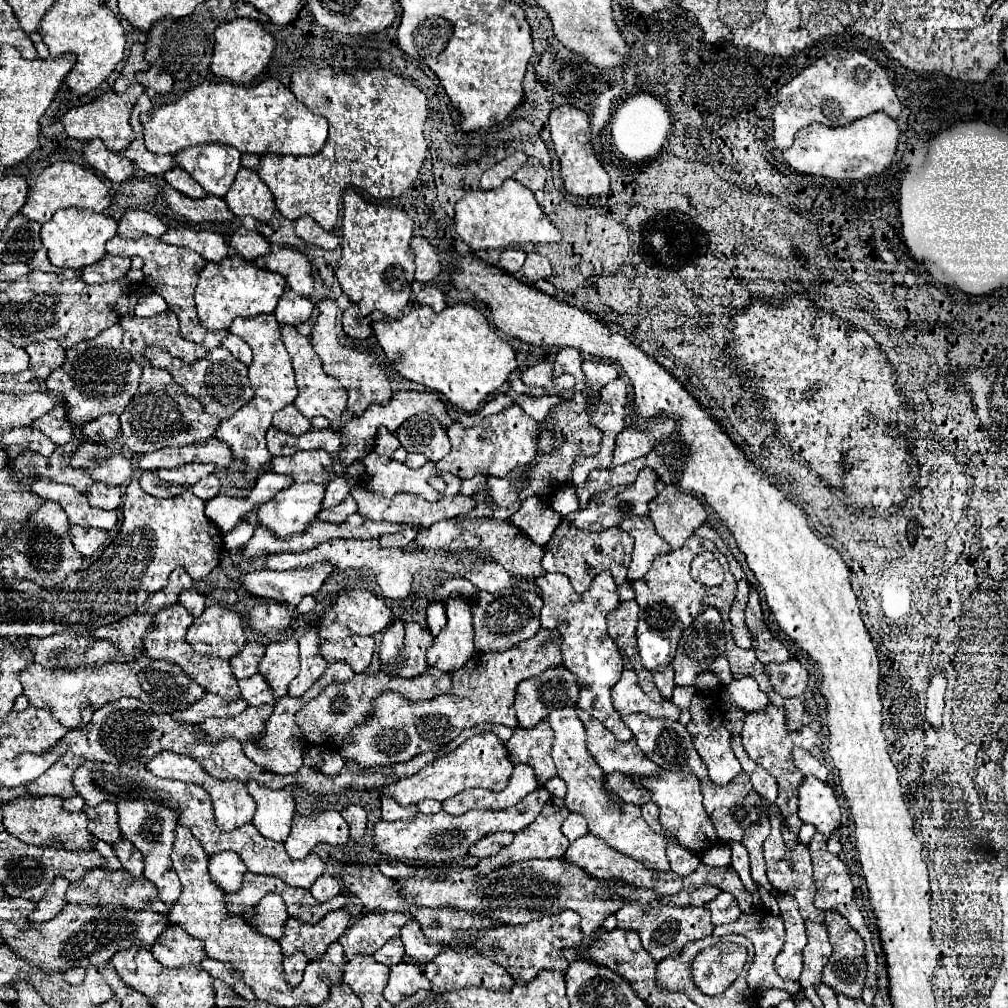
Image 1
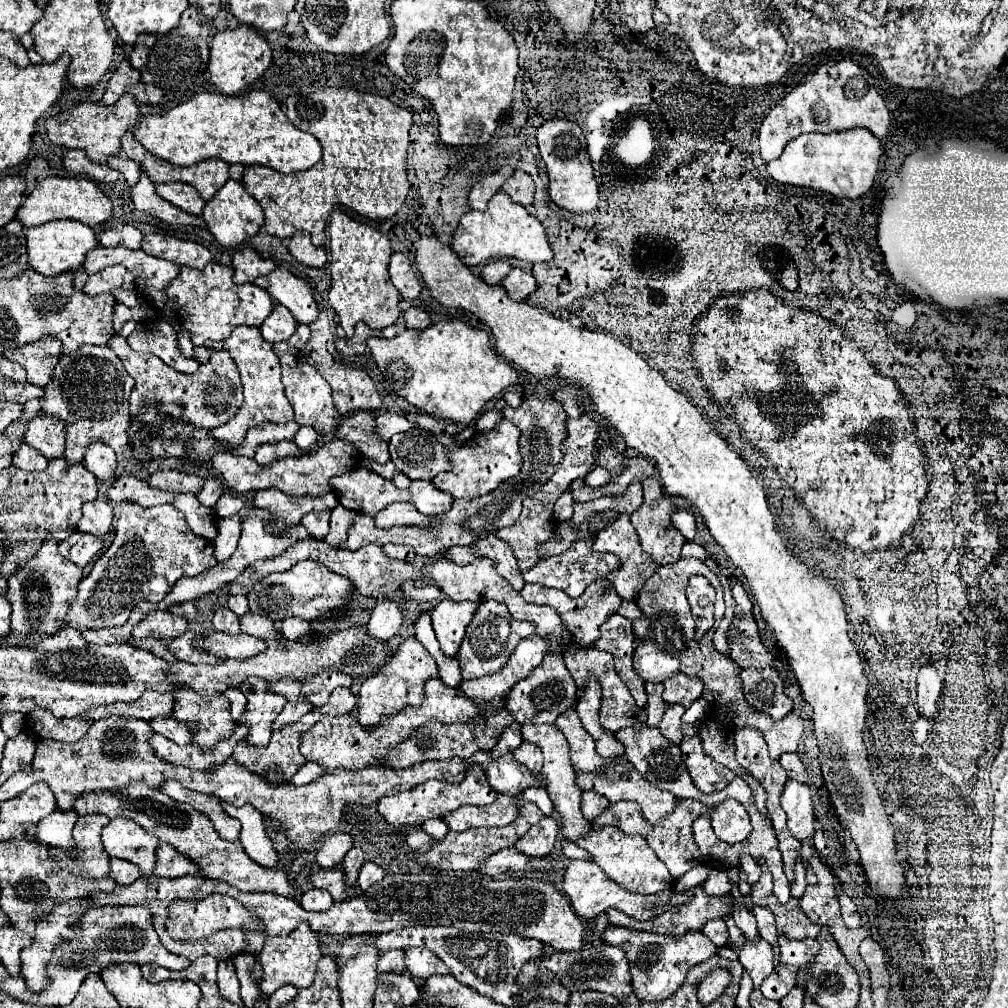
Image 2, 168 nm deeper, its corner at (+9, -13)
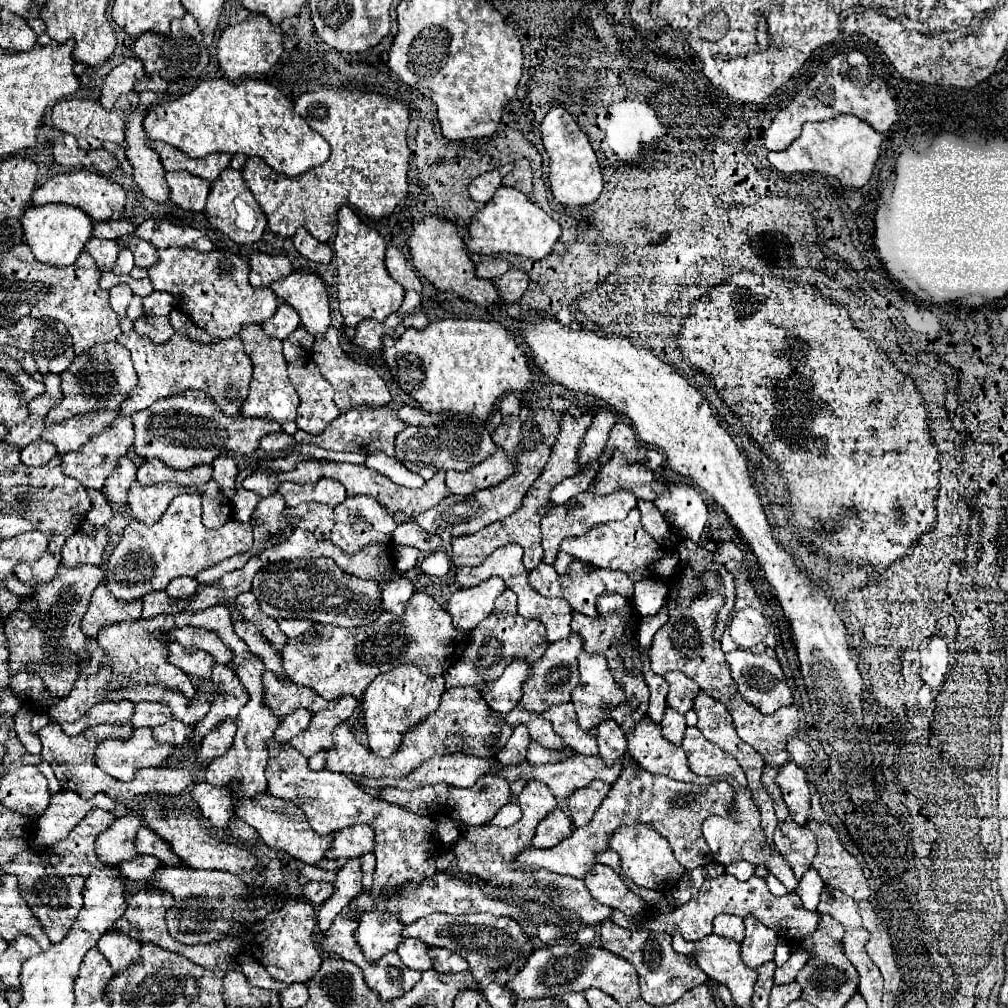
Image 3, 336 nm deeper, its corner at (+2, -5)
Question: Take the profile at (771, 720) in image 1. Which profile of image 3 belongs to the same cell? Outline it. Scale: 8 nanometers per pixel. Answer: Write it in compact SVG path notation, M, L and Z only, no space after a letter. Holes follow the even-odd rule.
M773 780L765 782L763 786L771 794L771 798L775 802L775 814L779 818L779 824L777 824L775 836L773 836L775 846L777 846L779 854L787 860L787 864L793 868L795 878L799 880L811 868L811 860L817 852L815 834L807 826L799 826L799 824L795 824L795 820L791 820L789 810L781 798L779 786Z

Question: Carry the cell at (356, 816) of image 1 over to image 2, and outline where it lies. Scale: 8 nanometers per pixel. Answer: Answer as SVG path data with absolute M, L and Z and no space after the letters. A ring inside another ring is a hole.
M354 846L354 848L344 856L342 866L344 866L344 872L346 872L346 876L348 876L348 884L356 884L356 876L358 876L358 872L360 872L362 862L364 862L362 856L364 856L364 854L362 854L362 850L360 850L358 846Z

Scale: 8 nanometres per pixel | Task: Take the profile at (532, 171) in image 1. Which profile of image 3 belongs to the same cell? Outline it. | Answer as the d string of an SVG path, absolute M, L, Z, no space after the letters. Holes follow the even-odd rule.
M517 160L513 170L503 178L505 186L513 186L517 190L521 190L523 194L531 194L531 180L533 180L533 172L531 172L531 164L529 160Z

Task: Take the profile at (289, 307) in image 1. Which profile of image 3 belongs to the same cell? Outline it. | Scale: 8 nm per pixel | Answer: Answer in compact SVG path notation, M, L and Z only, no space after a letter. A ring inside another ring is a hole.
M281 304L275 312L273 318L269 318L267 322L263 322L263 330L269 336L275 336L279 340L285 340L297 326L301 324L299 314L289 306L289 304Z

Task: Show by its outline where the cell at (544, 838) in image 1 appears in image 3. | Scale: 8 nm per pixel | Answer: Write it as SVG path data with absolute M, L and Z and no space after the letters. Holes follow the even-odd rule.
M555 808L553 812L549 812L547 818L543 818L537 824L533 846L535 848L553 848L561 840L569 838L571 832L573 832L573 824L571 824L569 816L561 808Z

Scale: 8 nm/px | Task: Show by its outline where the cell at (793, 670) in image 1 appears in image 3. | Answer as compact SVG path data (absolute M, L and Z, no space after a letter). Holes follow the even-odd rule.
M735 650L735 652L725 654L725 658L729 662L731 676L735 680L735 686L739 690L739 694L743 696L743 700L753 704L759 712L773 714L775 710L793 704L791 690L785 684L785 676L783 676L781 664L775 658L771 658L767 654L753 654L749 650Z

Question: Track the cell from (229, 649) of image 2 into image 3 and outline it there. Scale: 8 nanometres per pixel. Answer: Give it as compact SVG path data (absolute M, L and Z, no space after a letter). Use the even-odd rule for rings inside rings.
M193 626L171 628L171 632L167 632L165 638L169 642L179 642L187 648L205 650L213 656L217 664L229 664L233 658L233 652L221 642L221 638L215 632L207 632L205 628L193 628Z

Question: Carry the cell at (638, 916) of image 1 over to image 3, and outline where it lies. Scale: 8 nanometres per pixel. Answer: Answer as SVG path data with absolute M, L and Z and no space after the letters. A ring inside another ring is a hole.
M605 920L599 926L599 936L601 936L601 946L627 962L631 962L637 970L639 976L639 986L641 986L641 998L651 1004L651 1006L667 1006L679 1000L687 990L703 984L707 980L707 974L699 970L695 960L691 956L681 956L675 954L671 948L671 936L665 932L653 932L653 930L627 930L611 920Z

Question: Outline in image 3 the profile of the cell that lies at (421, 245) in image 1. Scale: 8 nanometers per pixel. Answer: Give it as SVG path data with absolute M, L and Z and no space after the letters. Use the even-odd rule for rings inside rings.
M389 246L385 252L385 268L387 268L389 276L395 282L399 282L405 290L421 292L421 280L417 278L415 270L407 262L407 258L401 254L401 250L397 250L395 246Z

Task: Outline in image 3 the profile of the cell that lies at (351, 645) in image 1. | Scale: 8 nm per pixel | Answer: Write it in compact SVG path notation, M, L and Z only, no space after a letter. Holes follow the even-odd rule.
M263 672L263 704L271 708L279 720L299 708L307 708L311 712L327 708L327 700L317 696L311 688L283 684L281 680L275 680L271 672Z

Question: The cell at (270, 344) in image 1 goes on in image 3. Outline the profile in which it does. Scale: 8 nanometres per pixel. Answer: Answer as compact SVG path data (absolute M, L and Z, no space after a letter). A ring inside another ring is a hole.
M259 324L243 326L239 336L241 336L243 344L245 344L245 352L253 360L253 370L255 370L253 380L251 380L251 388L249 388L249 396L243 402L241 414L243 416L269 418L280 424L295 421L295 410L299 406L299 396L297 396L295 388L291 386L291 382L287 378L287 362L285 362L283 352L281 352L283 350L283 342L267 336Z

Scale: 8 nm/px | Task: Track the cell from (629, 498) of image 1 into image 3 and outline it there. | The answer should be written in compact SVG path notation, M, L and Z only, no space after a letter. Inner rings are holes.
M613 452L605 464L599 466L595 482L589 486L593 494L611 494L619 488L627 488L637 498L655 500L651 488L655 474L645 464L629 464L621 452Z

